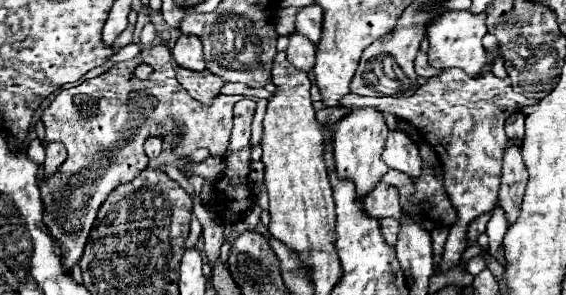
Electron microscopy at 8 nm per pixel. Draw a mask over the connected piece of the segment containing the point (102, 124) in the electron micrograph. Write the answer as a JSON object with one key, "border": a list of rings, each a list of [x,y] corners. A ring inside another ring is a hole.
{"border":[[[164,43],[144,47],[137,56],[124,62],[118,62],[114,68],[110,68],[106,74],[100,74],[96,78],[84,80],[78,86],[72,86],[68,90],[62,90],[54,102],[44,110],[42,122],[46,126],[46,140],[44,142],[62,142],[68,150],[68,158],[64,164],[46,180],[40,178],[40,196],[44,204],[44,216],[42,222],[46,224],[52,238],[58,242],[62,250],[62,266],[66,274],[72,272],[72,268],[80,262],[84,254],[84,246],[88,242],[88,234],[92,230],[92,224],[96,220],[98,208],[106,200],[106,196],[122,182],[130,182],[146,168],[146,154],[144,154],[144,142],[150,136],[174,136],[174,154],[178,158],[192,154],[198,148],[208,148],[212,156],[224,156],[228,152],[230,134],[232,134],[232,108],[242,96],[218,96],[210,106],[202,106],[200,102],[194,102],[190,94],[178,84],[176,70],[174,70],[174,58]],[[140,64],[150,64],[154,68],[152,76],[148,80],[134,78],[134,70]],[[144,128],[146,134],[138,134],[138,130]]]}

